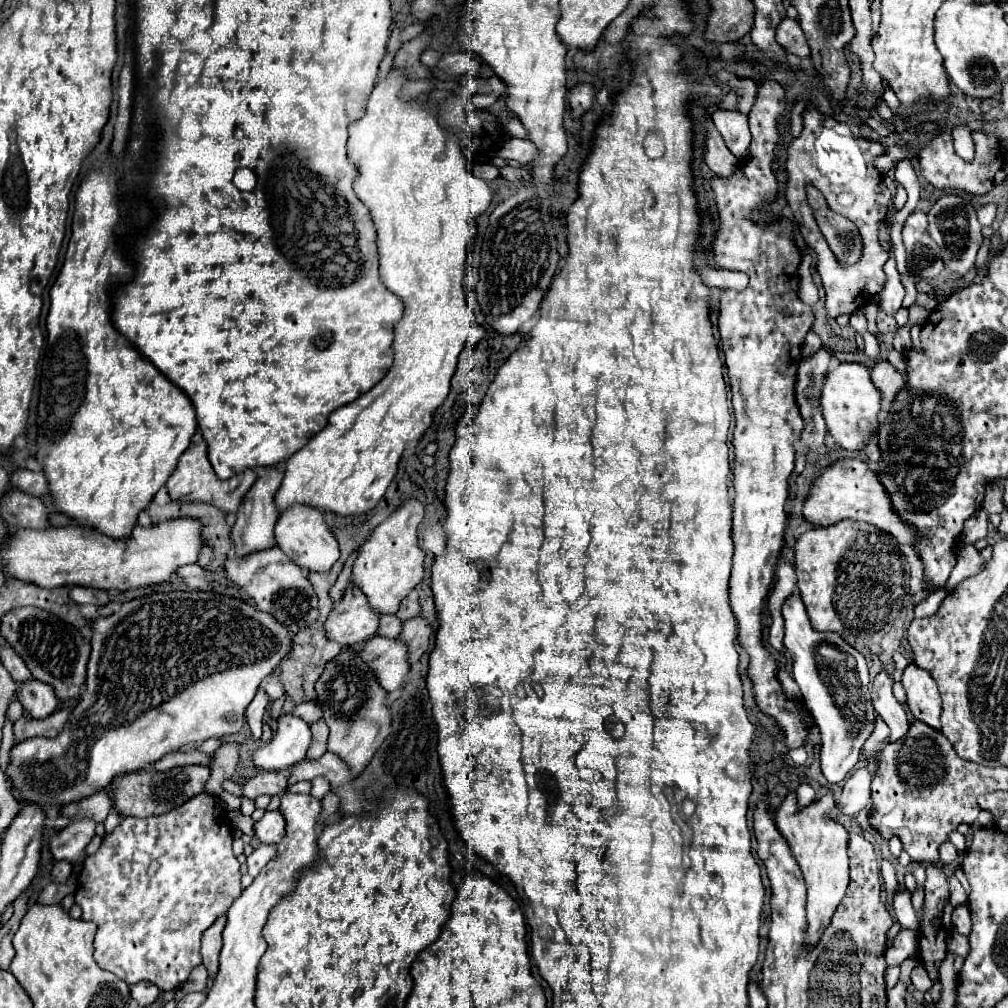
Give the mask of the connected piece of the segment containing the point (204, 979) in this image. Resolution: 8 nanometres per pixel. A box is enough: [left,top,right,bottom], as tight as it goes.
[176,965,208,999]

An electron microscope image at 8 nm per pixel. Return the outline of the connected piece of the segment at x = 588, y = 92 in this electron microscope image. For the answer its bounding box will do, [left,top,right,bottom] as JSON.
[568,83,596,117]

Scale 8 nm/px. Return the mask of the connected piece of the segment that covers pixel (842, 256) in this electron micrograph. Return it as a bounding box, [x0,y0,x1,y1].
[808,187,862,267]

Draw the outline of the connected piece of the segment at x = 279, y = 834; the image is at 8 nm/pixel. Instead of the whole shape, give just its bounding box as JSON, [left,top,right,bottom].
[254,811,286,843]

